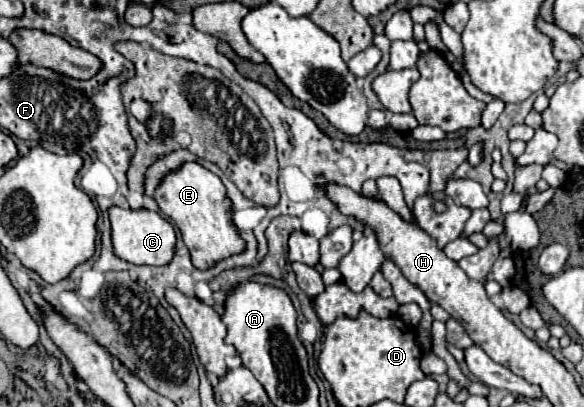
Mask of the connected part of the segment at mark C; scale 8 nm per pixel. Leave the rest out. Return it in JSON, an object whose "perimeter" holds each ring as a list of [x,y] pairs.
{"perimeter":[[[110,207],[110,223],[112,223],[112,243],[114,253],[132,263],[132,265],[166,265],[172,261],[176,251],[176,231],[174,227],[154,211],[148,209],[120,209]]]}

